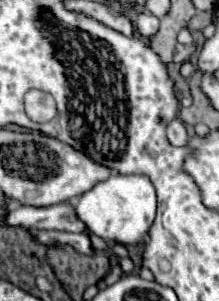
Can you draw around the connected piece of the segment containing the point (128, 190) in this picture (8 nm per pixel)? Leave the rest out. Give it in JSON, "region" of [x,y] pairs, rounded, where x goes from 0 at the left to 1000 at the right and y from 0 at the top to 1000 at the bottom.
{"region":[[[511,578],[365,651],[347,711],[420,777],[484,804],[539,804],[566,817],[639,811],[676,784],[676,757],[712,724],[712,631],[694,625],[694,598],[658,578]]]}

